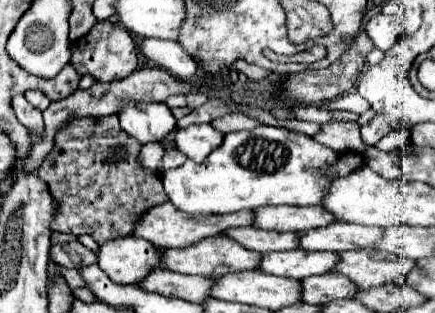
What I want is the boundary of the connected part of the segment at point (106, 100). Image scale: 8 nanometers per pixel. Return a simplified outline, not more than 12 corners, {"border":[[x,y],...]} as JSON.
{"border":[[153,66],[127,80],[75,90],[43,112],[45,136],[31,136],[33,172],[71,116],[117,114],[123,104],[165,102],[199,84]]}

